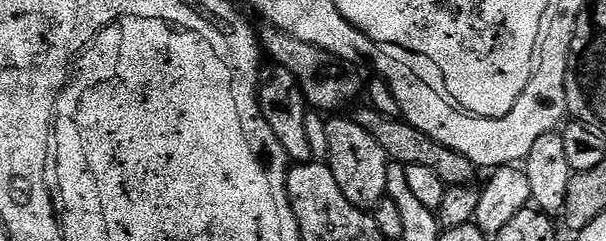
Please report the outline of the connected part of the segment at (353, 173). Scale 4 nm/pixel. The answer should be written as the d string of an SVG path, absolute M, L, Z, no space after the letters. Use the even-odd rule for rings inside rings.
M330 117L326 123L326 155L328 165L332 169L332 177L336 177L336 185L340 185L340 193L352 201L352 205L363 209L373 209L387 198L388 167L391 159L380 149L380 141L372 137L368 129L364 129L353 117Z

